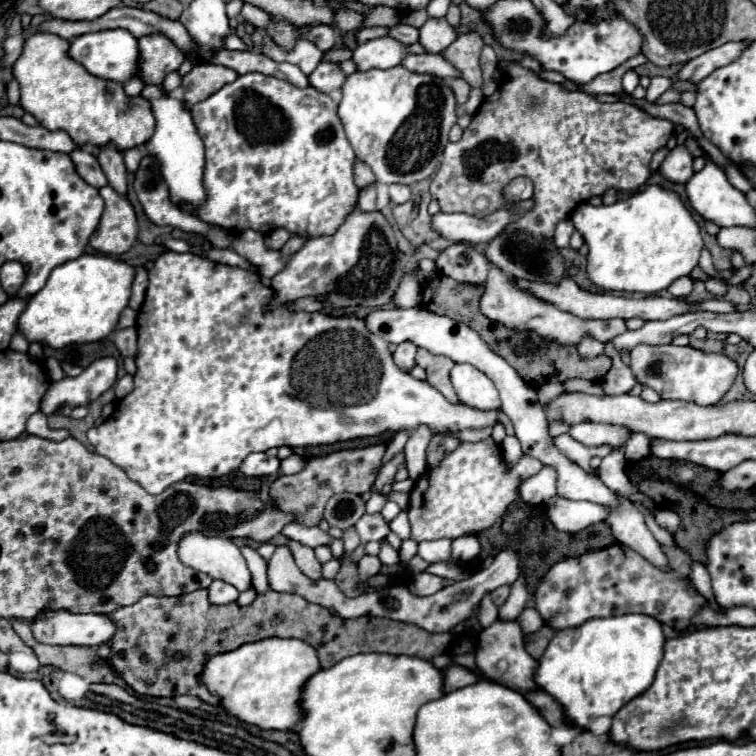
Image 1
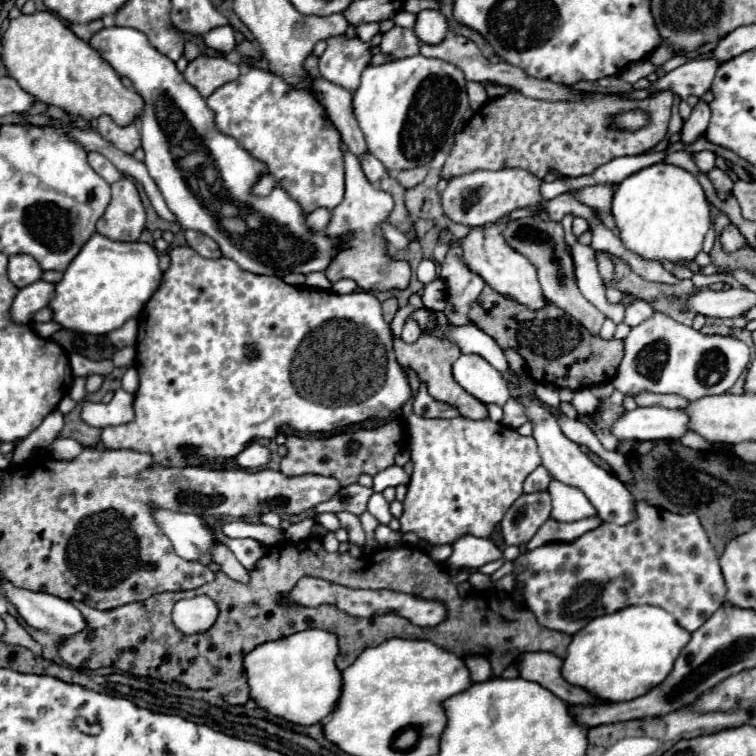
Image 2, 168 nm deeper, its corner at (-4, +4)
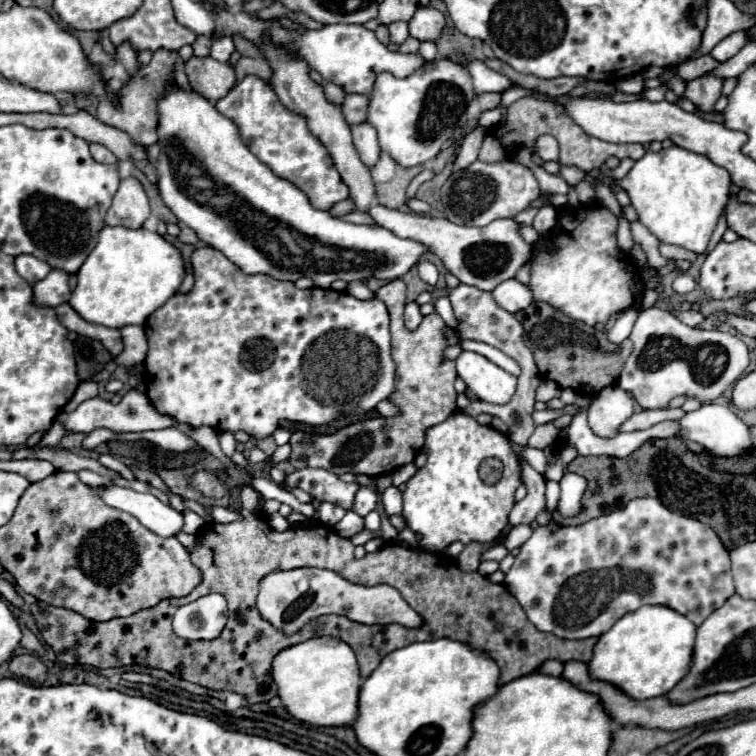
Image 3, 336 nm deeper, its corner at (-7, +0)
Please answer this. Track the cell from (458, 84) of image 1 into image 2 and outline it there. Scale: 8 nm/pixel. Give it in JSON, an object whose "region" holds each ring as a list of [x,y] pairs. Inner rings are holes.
{"region":[[[468,82],[466,92],[468,92],[468,104],[472,106],[472,110],[478,110],[488,100],[486,88],[480,82]]]}

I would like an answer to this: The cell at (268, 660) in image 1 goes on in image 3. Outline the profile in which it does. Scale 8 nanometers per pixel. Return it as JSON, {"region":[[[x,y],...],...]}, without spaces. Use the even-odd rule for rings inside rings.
{"region":[[[331,636],[311,638],[307,642],[301,642],[297,646],[283,650],[273,660],[273,680],[279,686],[279,698],[283,706],[291,716],[295,716],[301,722],[307,722],[313,726],[349,726],[357,718],[361,674],[359,674],[355,652],[339,638],[331,638]]]}

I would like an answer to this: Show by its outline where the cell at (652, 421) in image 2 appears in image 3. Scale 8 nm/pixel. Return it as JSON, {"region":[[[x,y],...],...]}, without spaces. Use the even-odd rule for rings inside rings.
{"region":[[[703,404],[699,410],[685,414],[679,420],[679,424],[681,424],[681,432],[679,432],[681,436],[689,436],[691,440],[703,444],[705,450],[711,452],[713,456],[739,456],[753,448],[749,426],[741,418],[737,418],[729,406]]]}

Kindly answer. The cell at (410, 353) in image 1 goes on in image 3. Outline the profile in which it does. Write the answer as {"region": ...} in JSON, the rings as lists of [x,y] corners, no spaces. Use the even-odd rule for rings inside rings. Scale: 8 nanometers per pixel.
{"region":[[[409,302],[405,306],[405,326],[409,330],[415,330],[421,324],[421,320],[423,320],[423,314],[419,312],[419,304],[417,302]]]}

